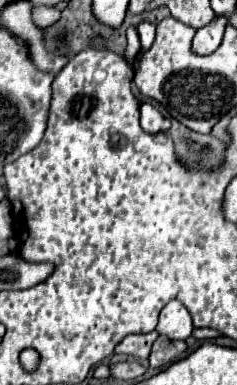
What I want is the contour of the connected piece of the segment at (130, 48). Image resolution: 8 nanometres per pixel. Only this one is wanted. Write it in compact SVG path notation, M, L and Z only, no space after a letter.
M131 26L127 30L127 47L125 50L125 59L127 61L134 58L140 50L140 40L135 26Z

